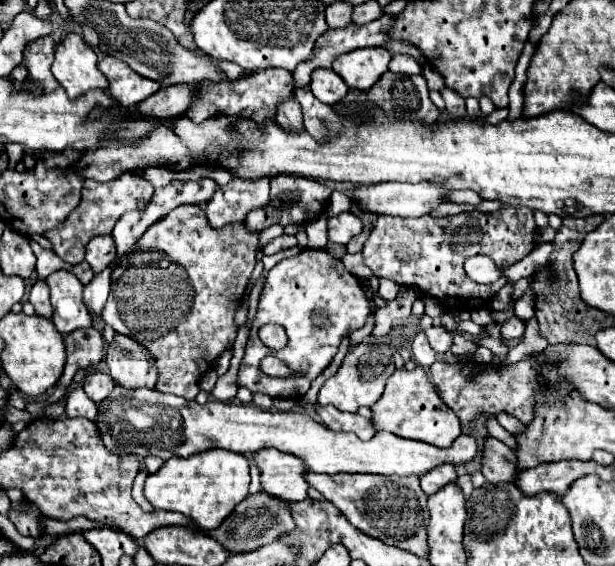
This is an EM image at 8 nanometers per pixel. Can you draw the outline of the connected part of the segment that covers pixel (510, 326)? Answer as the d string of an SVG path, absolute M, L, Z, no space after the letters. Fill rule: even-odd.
M509 318L507 322L503 322L501 326L501 338L503 340L511 340L511 338L521 338L523 336L523 322L519 318Z

